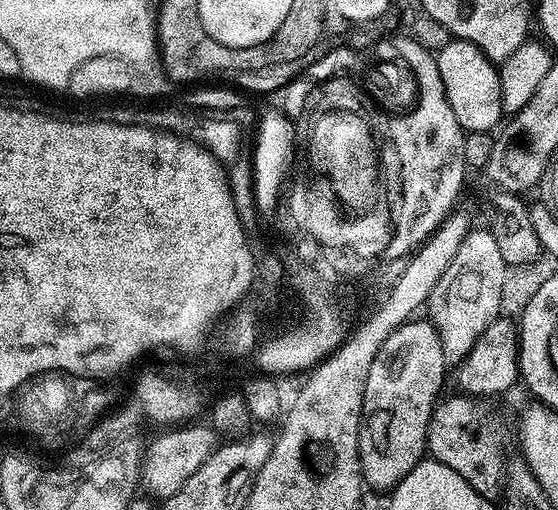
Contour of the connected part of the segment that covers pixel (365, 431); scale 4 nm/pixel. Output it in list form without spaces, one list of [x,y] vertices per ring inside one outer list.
[[[412,318],[407,323],[402,324],[396,332],[389,334],[389,338],[385,338],[385,346],[381,346],[381,350],[373,358],[373,366],[369,366],[369,378],[365,382],[365,394],[363,395],[363,418],[359,425],[359,469],[363,472],[363,482],[368,489],[376,488],[377,491],[386,493],[393,490],[401,482],[401,478],[405,478],[405,474],[409,474],[409,470],[413,470],[413,466],[417,466],[420,460],[424,459],[427,452],[427,427],[431,421],[431,412],[434,410],[437,401],[440,399],[439,391],[443,388],[443,375],[449,371],[447,359],[443,357],[441,350],[441,338],[437,334],[437,330],[432,326],[430,319]]]

